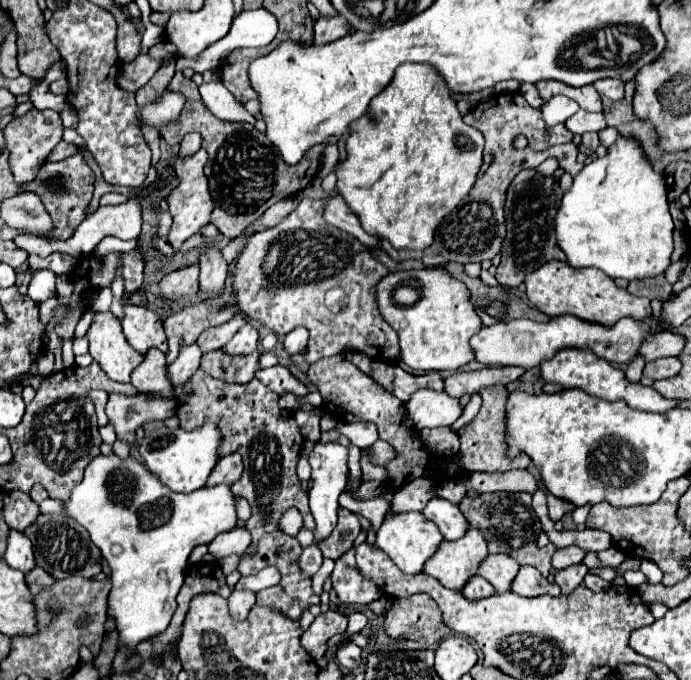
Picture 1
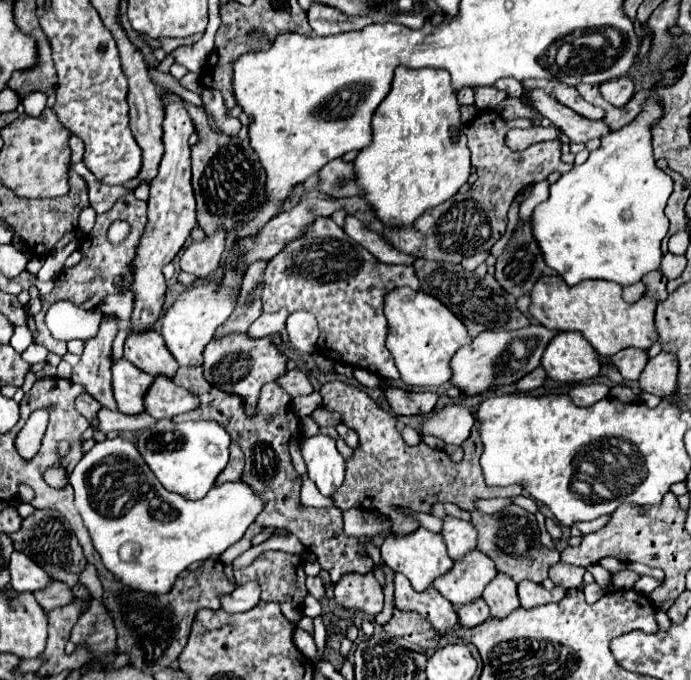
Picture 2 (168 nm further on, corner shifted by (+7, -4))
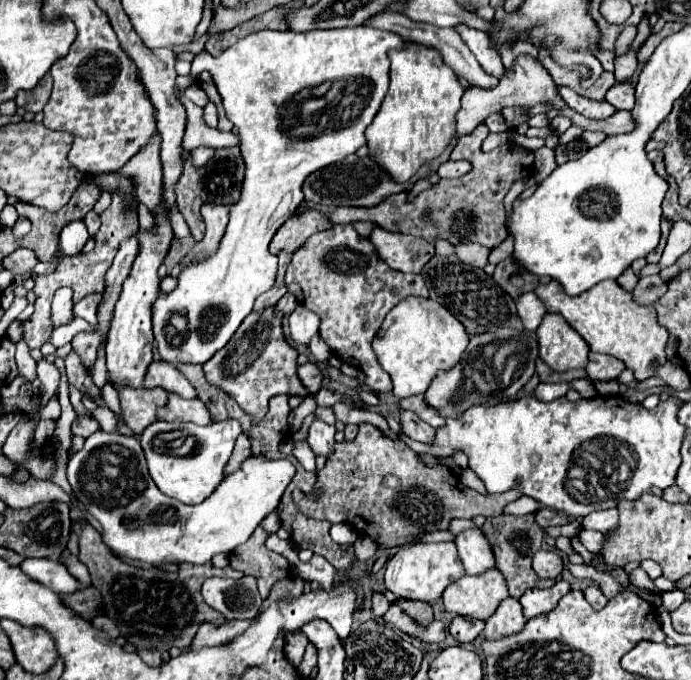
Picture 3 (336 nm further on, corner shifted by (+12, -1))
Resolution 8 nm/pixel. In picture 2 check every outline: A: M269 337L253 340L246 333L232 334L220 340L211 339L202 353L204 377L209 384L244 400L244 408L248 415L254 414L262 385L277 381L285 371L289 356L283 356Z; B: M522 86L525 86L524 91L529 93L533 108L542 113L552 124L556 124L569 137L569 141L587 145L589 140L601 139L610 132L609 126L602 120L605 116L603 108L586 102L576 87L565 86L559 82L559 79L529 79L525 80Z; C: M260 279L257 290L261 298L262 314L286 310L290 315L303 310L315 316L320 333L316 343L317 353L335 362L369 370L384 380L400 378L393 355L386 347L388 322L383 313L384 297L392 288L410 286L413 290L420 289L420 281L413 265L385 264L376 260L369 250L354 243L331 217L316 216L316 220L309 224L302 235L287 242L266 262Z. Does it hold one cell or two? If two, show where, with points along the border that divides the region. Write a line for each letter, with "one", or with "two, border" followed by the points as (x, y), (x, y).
A: one
B: two, border (527, 92), (540, 88), (580, 115), (591, 119), (601, 119)
C: one

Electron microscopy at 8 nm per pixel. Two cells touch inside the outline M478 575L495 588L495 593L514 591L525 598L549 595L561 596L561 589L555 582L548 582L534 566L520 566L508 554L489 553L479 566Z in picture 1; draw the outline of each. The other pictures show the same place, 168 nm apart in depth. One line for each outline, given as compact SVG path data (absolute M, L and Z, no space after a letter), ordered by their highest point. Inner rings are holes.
M489 553L479 566L478 575L485 578L495 588L495 593L512 591L512 581L520 571L520 564L508 554Z
M521 566L516 579L512 581L512 591L525 598L542 595L561 596L560 587L555 582L548 582L546 579L534 566Z

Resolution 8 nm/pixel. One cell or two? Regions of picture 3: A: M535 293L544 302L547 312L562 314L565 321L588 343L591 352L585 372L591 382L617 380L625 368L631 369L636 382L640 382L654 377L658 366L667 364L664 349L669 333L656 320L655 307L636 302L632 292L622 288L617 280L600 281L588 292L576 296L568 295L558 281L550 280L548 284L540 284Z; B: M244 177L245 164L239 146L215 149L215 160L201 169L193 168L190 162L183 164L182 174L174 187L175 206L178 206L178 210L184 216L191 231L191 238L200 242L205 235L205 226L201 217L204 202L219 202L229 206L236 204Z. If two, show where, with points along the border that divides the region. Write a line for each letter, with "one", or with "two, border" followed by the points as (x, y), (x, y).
A: two, border (591, 352), (610, 354), (625, 367)
B: one

